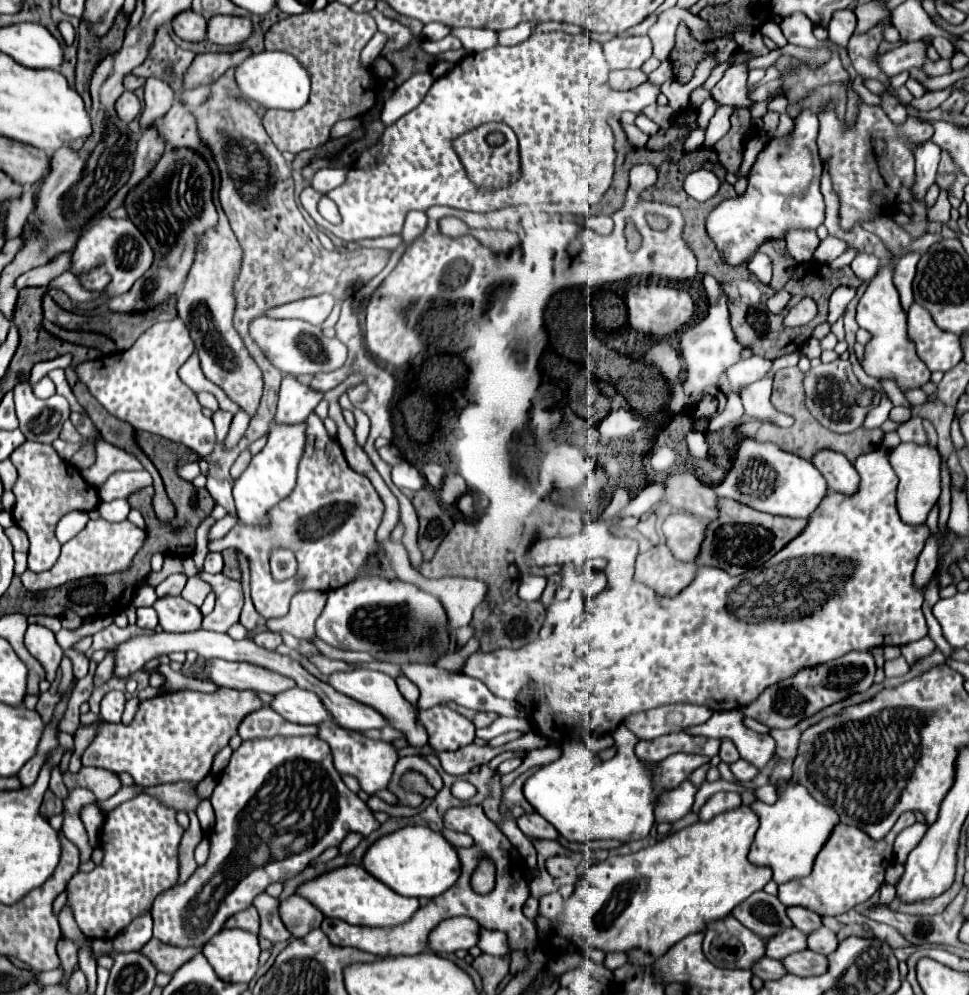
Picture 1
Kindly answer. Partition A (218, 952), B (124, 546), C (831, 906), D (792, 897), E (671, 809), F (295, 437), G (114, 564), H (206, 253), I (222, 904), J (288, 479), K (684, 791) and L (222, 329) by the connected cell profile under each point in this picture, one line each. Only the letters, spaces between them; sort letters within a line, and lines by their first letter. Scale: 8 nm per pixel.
A
B G
C D
E K
F J
H L
I

